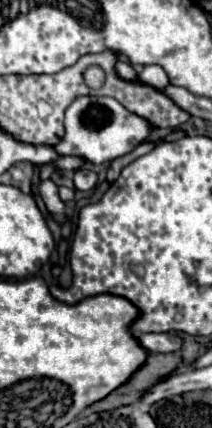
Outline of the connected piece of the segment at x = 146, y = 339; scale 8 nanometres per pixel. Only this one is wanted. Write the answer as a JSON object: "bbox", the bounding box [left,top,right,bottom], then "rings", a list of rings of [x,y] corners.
{"bbox":[138,333,182,353],"rings":[[[142,333],[138,335],[138,343],[152,353],[174,353],[180,349],[182,339],[172,333]]]}

